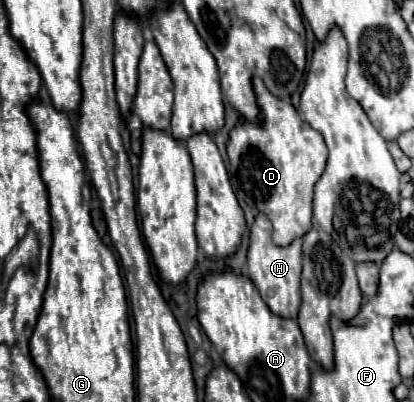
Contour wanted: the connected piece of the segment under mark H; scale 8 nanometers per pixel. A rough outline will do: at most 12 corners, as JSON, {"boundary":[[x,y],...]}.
{"boundary":[[258,213],[250,229],[248,273],[270,311],[300,311],[302,239],[272,241]]}

